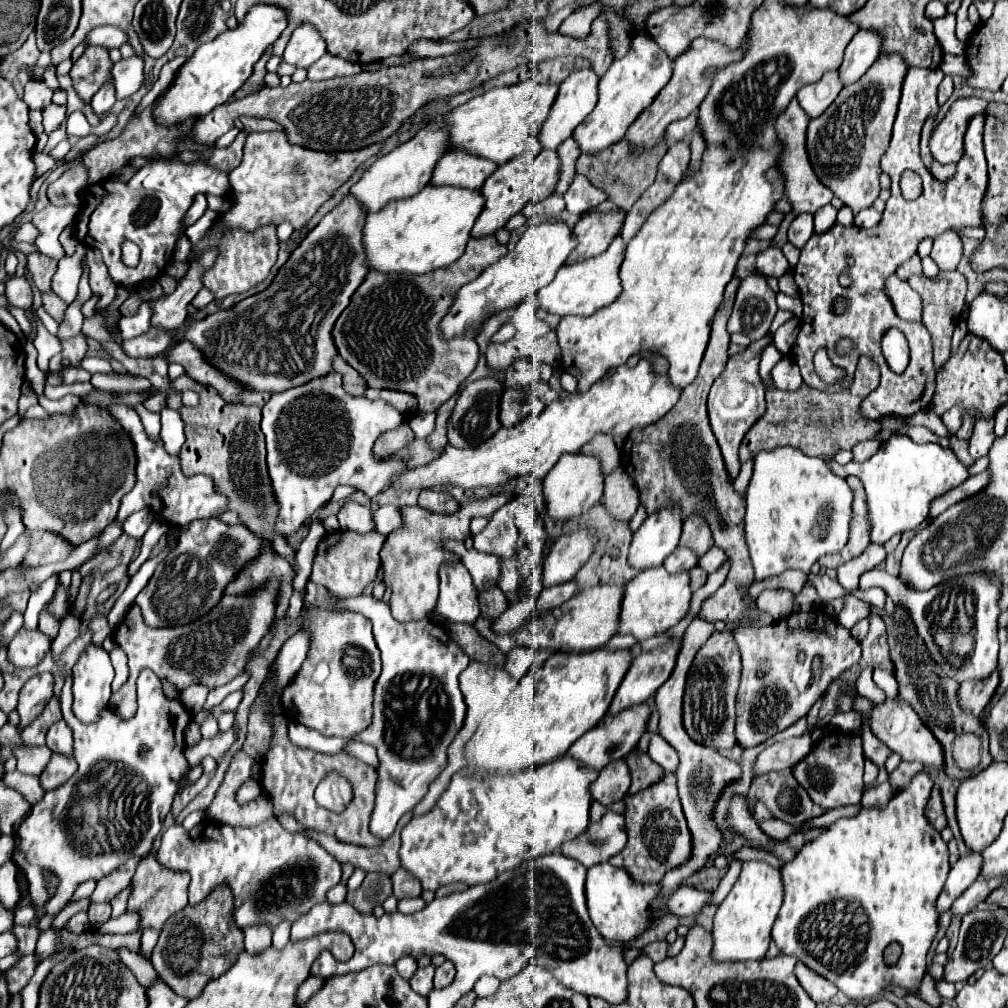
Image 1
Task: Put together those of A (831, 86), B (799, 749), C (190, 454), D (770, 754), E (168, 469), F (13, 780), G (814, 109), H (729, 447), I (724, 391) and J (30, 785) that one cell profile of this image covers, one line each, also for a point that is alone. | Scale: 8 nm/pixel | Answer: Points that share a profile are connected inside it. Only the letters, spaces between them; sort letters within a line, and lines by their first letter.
A G
B D
C
E
F J
H I

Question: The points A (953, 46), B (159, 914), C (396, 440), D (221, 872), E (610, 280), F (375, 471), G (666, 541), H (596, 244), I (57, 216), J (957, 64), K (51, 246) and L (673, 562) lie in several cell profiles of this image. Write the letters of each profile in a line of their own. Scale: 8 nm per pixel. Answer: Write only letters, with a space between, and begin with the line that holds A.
A
B
C
D
E
F
G
H
I K
J
L

